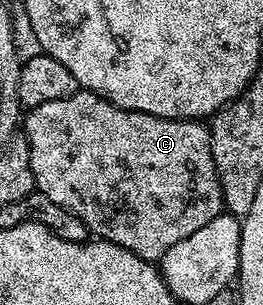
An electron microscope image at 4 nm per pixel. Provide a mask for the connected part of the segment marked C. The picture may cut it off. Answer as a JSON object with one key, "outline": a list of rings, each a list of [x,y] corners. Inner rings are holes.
{"outline":[[[79,90],[68,98],[60,98],[56,102],[44,102],[44,106],[29,109],[24,116],[24,131],[28,138],[28,146],[32,150],[32,174],[35,189],[43,192],[48,198],[52,198],[52,202],[56,202],[56,206],[64,206],[64,210],[76,214],[76,218],[80,218],[80,222],[84,222],[95,237],[119,244],[124,250],[132,250],[132,254],[136,254],[140,258],[151,262],[160,261],[162,256],[168,253],[170,246],[175,246],[176,242],[188,238],[190,234],[195,233],[196,230],[224,212],[222,187],[218,181],[216,166],[212,158],[210,130],[203,121],[169,120],[136,110],[124,110],[120,106],[109,104],[96,92]]]}

